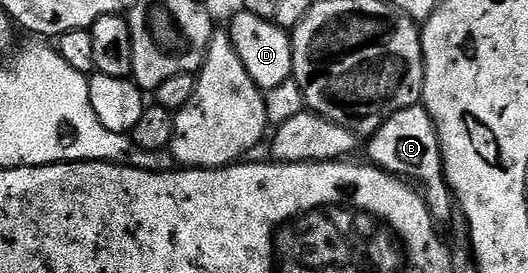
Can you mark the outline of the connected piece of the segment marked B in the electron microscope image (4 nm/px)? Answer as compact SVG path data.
M416 104L392 114L367 140L369 162L395 176L406 176L424 185L424 197L429 213L437 224L444 225L455 210L453 193L443 171L442 148L434 121L425 106Z

